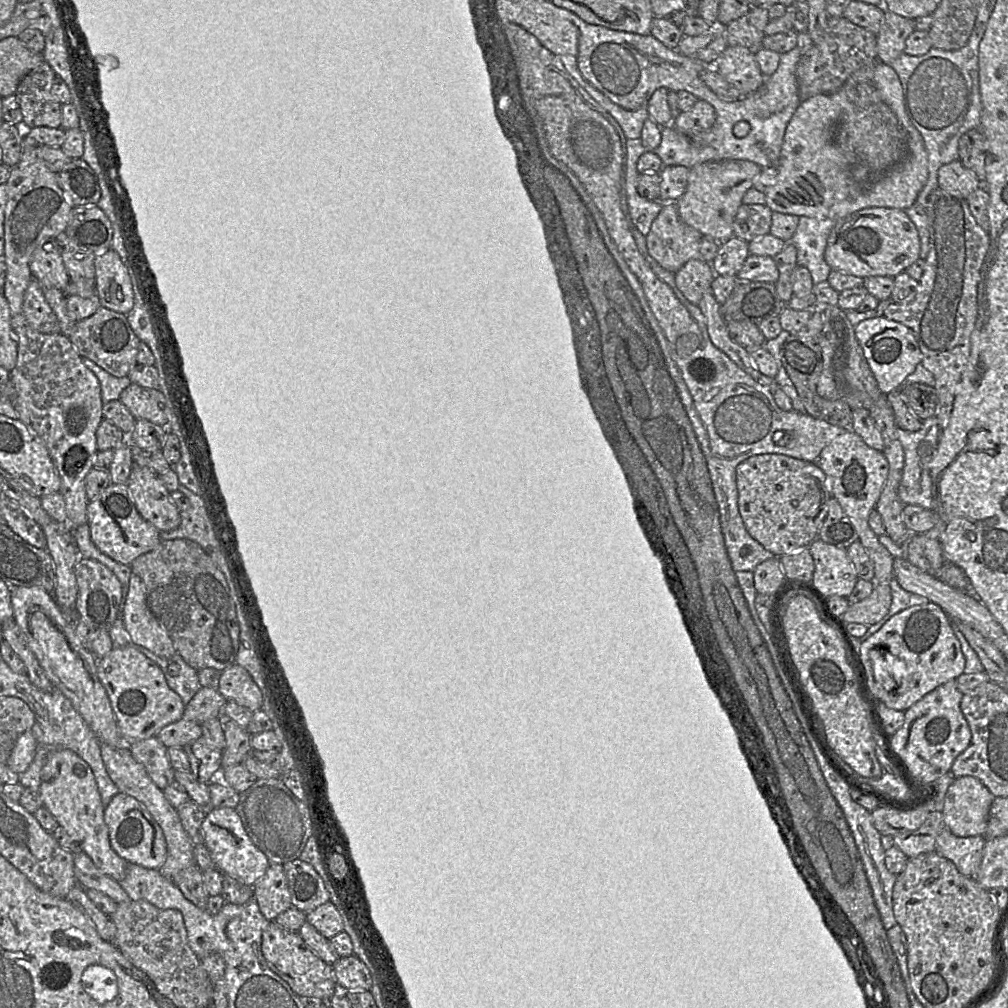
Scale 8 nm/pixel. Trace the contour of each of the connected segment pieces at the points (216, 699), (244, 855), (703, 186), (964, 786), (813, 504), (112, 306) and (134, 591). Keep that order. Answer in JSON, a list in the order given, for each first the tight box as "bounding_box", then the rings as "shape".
[{"bounding_box":[182,687,227,725],"shape":[[[201,687],[194,697],[185,705],[182,719],[202,725],[211,718],[223,714],[227,699],[216,689]]]},{"bounding_box":[202,808,270,887],"shape":[[[215,808],[206,813],[202,823],[205,846],[217,869],[228,874],[243,884],[253,887],[266,873],[270,862],[252,842],[240,816],[233,808]]]},{"bounding_box":[675,160,762,243],"shape":[[[748,160],[708,161],[689,170],[685,193],[675,202],[680,219],[719,243],[734,236],[733,222],[744,194],[753,187],[762,167]]]},{"bounding_box":[942,778,994,837],"shape":[[[955,778],[943,800],[942,814],[946,828],[958,837],[984,836],[994,798],[977,778]]]},{"bounding_box":[736,454,832,556],"shape":[[[758,454],[736,467],[738,508],[749,534],[775,556],[795,553],[818,538],[832,495],[829,479],[815,462],[782,454]]]},{"bounding_box":[94,249,134,314],"shape":[[[112,249],[94,261],[96,295],[104,308],[128,314],[134,305],[132,283],[127,267]]]},{"bounding_box":[121,573,176,659],"shape":[[[134,573],[130,577],[121,618],[129,634],[130,645],[140,645],[167,659],[176,653],[167,631],[147,605],[143,582]]]}]

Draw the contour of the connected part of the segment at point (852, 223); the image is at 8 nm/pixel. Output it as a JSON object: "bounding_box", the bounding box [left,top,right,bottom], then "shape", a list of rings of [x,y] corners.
{"bounding_box":[825,208,920,278],"shape":[[[866,208],[836,221],[828,237],[825,261],[832,268],[861,278],[896,277],[920,258],[918,229],[905,210]]]}

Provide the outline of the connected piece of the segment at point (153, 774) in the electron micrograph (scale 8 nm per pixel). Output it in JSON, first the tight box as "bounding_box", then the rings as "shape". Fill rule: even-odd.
{"bounding_box":[130,736,176,791],"shape":[[[156,736],[130,745],[133,758],[144,766],[148,776],[162,791],[175,781],[176,770],[169,762],[167,749]]]}

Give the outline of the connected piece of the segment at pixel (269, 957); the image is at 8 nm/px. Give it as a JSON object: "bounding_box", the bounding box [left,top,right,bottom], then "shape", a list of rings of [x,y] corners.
{"bounding_box":[261,922,340,1002],"shape":[[[270,922],[263,931],[261,949],[263,956],[270,968],[284,981],[300,998],[315,999],[316,1001],[328,1002],[340,992],[333,973],[333,965],[325,963],[307,945],[298,932],[287,932]]]}

